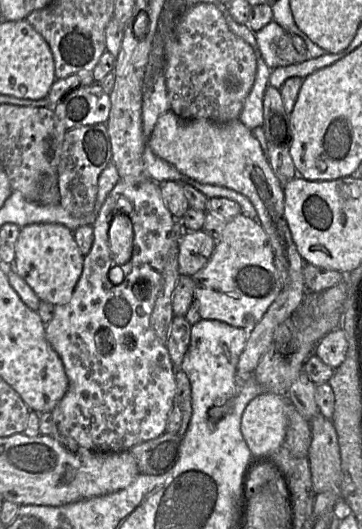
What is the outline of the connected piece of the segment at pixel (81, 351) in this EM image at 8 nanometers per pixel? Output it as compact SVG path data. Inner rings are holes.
M121 179L106 197L100 211L93 224L93 243L89 253L84 256L83 269L80 278L74 288L71 299L67 303L55 305L54 316L51 321L46 324L45 335L46 339L61 358L69 385L66 394L51 411L52 415L52 432L51 436L55 438L67 451L77 452L80 450L90 452L122 452L129 451L132 447L156 439L166 433L166 424L168 414L174 404L174 395L176 392L175 371L181 369L181 364L184 355L189 347L191 339L191 325L183 316L174 316L171 322L170 334L165 343L156 336L151 325L151 313L153 311L156 298L158 296L163 269L166 263L166 255L172 246L175 246L179 234L179 227L176 224L176 219L167 209L162 197L161 189L158 183L151 179L143 181L126 181ZM118 213L126 214L133 226L133 251L131 259L123 264L116 264L110 254L108 231L110 224Z

